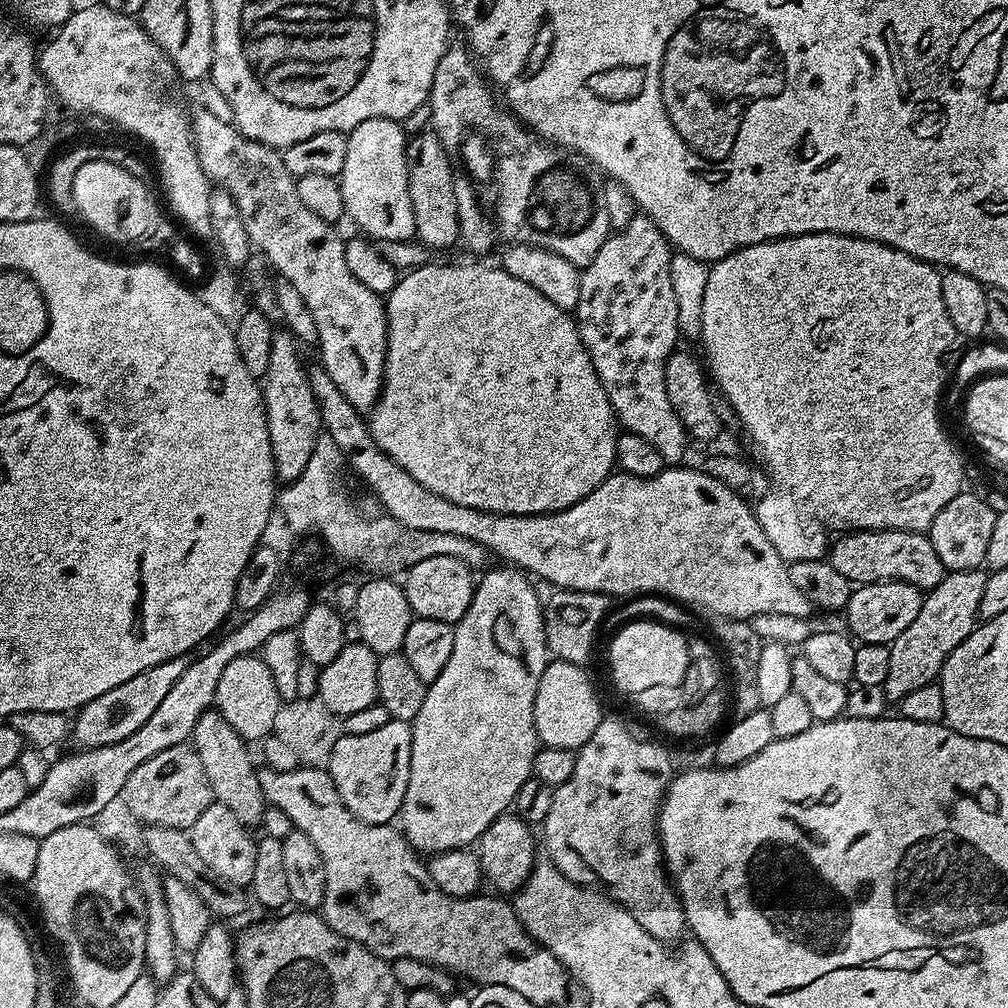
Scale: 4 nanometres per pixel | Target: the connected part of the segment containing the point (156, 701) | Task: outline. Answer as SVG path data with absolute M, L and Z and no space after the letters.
M191 655L170 658L166 662L158 662L158 666L150 666L150 670L142 670L142 674L134 674L134 678L122 682L122 686L114 686L114 690L106 690L106 694L98 694L90 702L86 702L83 708L75 713L75 718L70 724L70 740L76 743L77 749L101 748L110 746L114 742L122 742L122 738L130 738L138 726L158 710L162 698L173 688L174 682L186 674L186 670L192 664Z

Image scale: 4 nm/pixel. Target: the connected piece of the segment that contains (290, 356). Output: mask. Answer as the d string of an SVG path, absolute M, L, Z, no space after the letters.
M276 330L270 346L270 366L262 378L262 395L266 426L270 434L270 450L274 458L276 475L281 481L296 480L310 462L314 446L322 435L318 402L310 390L306 360L300 357L301 345L287 330Z

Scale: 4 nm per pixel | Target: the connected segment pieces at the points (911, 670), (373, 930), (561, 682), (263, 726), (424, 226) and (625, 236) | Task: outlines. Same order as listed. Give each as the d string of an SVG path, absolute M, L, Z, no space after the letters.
M980 570L948 572L937 588L927 589L918 618L890 646L890 674L886 674L883 687L889 701L898 702L910 690L918 690L918 686L926 686L939 677L946 658L977 626L986 580L987 575Z
M264 766L259 769L259 773L265 805L273 804L274 806L278 806L278 810L282 810L290 817L293 829L306 834L306 838L310 838L310 842L314 842L318 854L322 854L322 866L326 866L326 894L324 895L324 903L322 905L322 915L324 921L338 935L358 942L363 948L369 948L376 956L383 956L389 962L398 958L414 958L415 960L424 960L427 964L435 964L436 967L443 968L445 972L453 973L457 977L465 976L468 980L477 980L475 983L480 986L485 984L510 986L510 990L515 990L516 993L522 994L522 998L526 998L534 1006L556 1004L567 994L568 984L570 985L568 972L558 962L558 958L554 958L554 954L550 950L546 950L525 930L522 922L516 916L515 907L509 901L508 904L504 901L507 899L501 898L496 894L491 894L492 896L477 894L459 900L450 894L442 894L442 890L438 890L438 886L434 886L434 878L430 878L427 863L421 859L416 849L408 843L403 831L392 824L367 824L358 818L354 818L354 814L350 814L350 810L346 810L346 802L342 802L342 798L338 794L338 788L334 786L330 774L323 767L298 766L294 770L282 770L279 772L273 768Z
M549 659L534 698L534 730L543 747L576 752L598 730L602 719L600 700L592 689L591 678L584 672L587 671L581 665Z
M259 655L234 658L234 662L230 662L226 670L222 670L222 678L218 678L214 708L245 742L260 742L264 737L273 735L274 718L281 705L280 695L274 686L274 677Z
M431 130L418 132L408 140L408 185L410 186L410 206L414 206L414 222L416 223L415 239L429 250L436 250L436 248L452 248L455 244L458 244L458 241L460 240L458 206L456 205L456 199L454 198L454 182L456 181L456 176L454 175L454 171L452 172L452 164L448 161L448 156L450 156L449 149L442 146L442 142L438 139L436 133Z
M635 214L629 225L620 231L613 231L606 242L594 254L594 262L580 273L578 286L578 306L574 313L576 329L584 343L584 349L594 362L594 370L608 395L612 412L616 415L619 427L625 432L646 438L658 454L662 454L665 465L681 463L684 451L690 445L688 431L682 426L670 398L666 394L664 367L668 357L677 351L676 339L681 339L678 322L678 304L674 298L673 284L670 283L670 262L673 256L667 238L658 230L649 216Z

